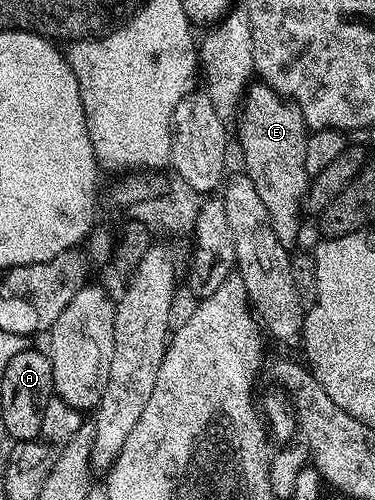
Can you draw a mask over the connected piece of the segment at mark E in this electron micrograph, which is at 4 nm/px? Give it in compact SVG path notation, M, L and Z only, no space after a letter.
M254 82L242 97L237 124L238 144L242 147L242 160L246 163L244 173L256 186L260 201L264 202L270 215L276 237L287 249L293 249L302 232L306 190L312 179L304 166L308 129L302 112L293 100L280 95L267 84Z

